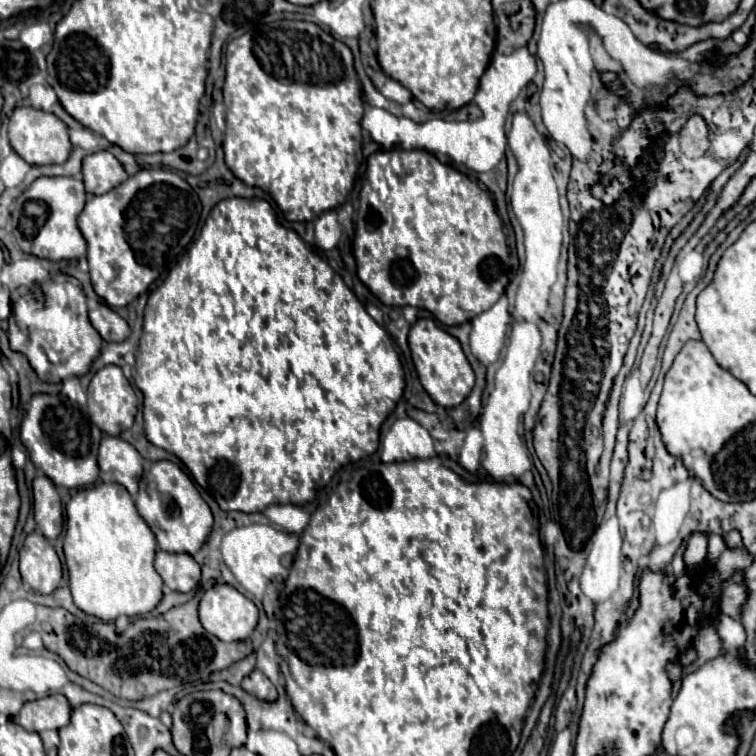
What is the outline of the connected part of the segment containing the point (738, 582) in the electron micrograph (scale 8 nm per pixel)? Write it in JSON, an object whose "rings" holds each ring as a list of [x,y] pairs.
{"rings":[[[736,574],[734,578],[722,584],[722,612],[738,618],[740,604],[744,604],[744,600],[746,600],[744,582],[742,582],[742,576]]]}

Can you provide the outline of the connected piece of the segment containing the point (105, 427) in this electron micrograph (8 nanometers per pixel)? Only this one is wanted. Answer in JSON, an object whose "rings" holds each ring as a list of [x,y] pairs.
{"rings":[[[108,364],[100,368],[88,386],[88,414],[90,420],[108,436],[118,436],[122,430],[128,430],[134,424],[134,416],[138,410],[138,400],[134,394],[134,388],[122,374],[120,366]]]}

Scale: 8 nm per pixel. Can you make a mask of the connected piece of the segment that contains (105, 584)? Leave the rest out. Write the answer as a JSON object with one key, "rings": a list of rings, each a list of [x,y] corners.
{"rings":[[[100,482],[90,488],[80,490],[66,504],[66,538],[64,538],[64,556],[70,576],[70,590],[74,604],[104,622],[114,622],[118,616],[144,616],[156,608],[162,598],[162,578],[154,570],[154,552],[156,538],[144,518],[138,514],[132,496],[126,488],[112,482]]]}

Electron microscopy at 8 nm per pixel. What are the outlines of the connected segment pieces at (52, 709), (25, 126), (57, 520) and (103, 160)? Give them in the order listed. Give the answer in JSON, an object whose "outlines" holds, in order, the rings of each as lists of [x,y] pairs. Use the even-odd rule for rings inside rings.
{"outlines":[[[[62,694],[26,702],[20,710],[20,726],[26,730],[58,730],[70,720],[70,704]]],[[[30,106],[14,108],[8,124],[8,138],[14,152],[28,164],[62,164],[72,150],[68,140],[68,126],[54,114]]],[[[40,474],[34,480],[34,520],[38,532],[42,532],[48,540],[56,540],[62,532],[64,518],[62,518],[62,502],[56,492],[56,486],[48,476]]],[[[110,152],[88,154],[82,164],[82,174],[88,194],[110,192],[116,184],[122,184],[128,178],[122,164]]]]}

